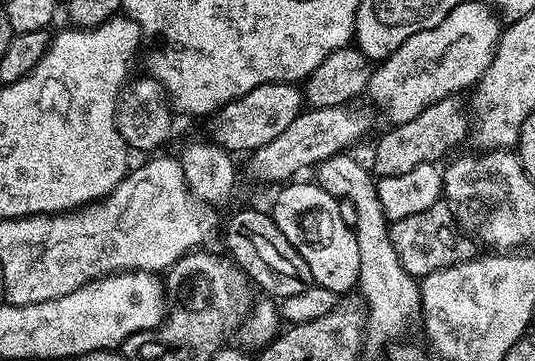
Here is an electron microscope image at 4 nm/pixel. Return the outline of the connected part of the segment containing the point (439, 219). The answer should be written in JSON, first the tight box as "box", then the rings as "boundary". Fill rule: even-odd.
{"box":[389,202,477,278],"boundary":[[[443,202],[429,206],[429,210],[423,210],[421,214],[394,221],[390,225],[389,231],[393,250],[397,252],[401,266],[416,278],[440,272],[451,268],[454,264],[462,264],[468,260],[476,259],[477,256],[476,241],[460,231],[452,217],[450,208]]]}

